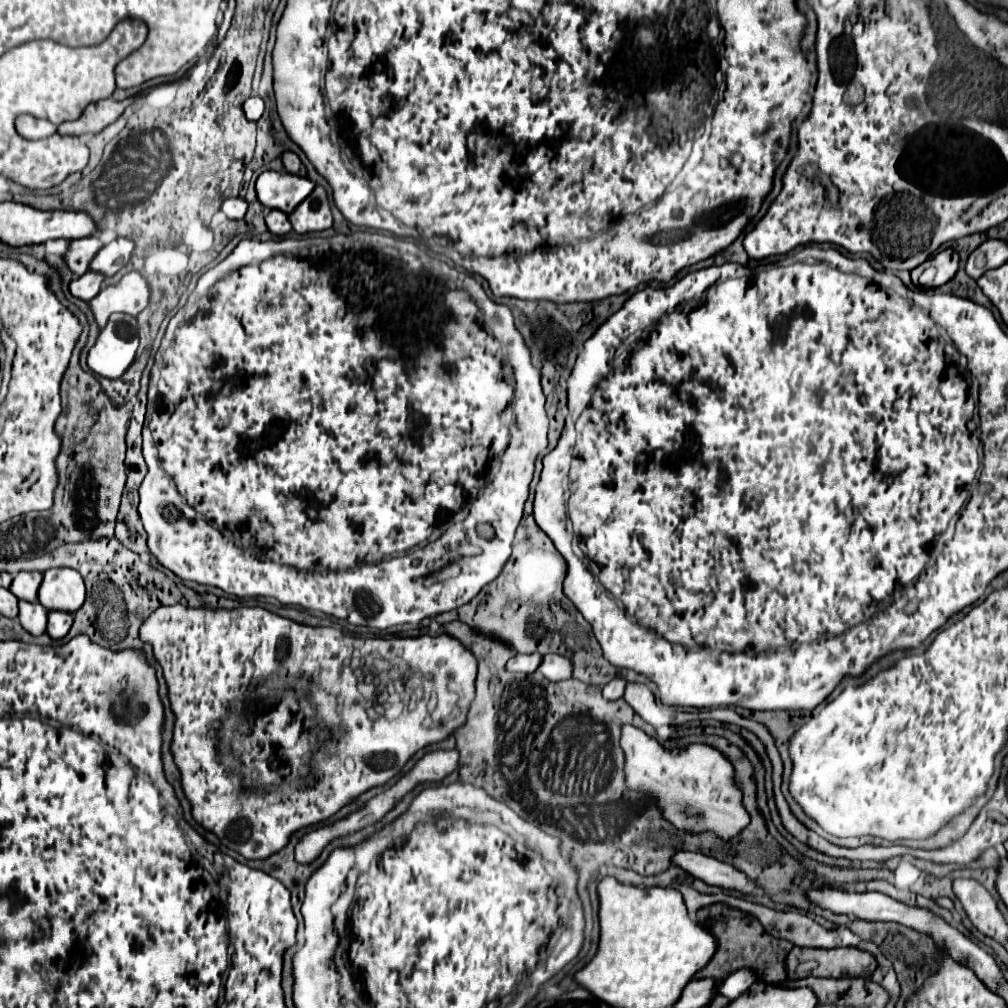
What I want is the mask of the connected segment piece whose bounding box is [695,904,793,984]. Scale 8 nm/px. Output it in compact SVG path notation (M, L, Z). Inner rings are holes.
M711 904L707 908L701 908L697 912L697 920L699 924L713 924L711 932L717 936L719 940L719 950L717 956L713 956L713 962L709 964L709 968L705 968L705 972L699 972L695 978L715 978L717 982L721 982L727 974L731 974L737 968L749 968L755 974L759 974L767 984L783 984L787 982L787 966L785 966L785 958L787 954L793 950L793 944L787 940L779 940L773 938L771 934L767 934L761 926L761 922L755 916L731 910L731 906L727 904ZM721 908L727 908L721 912ZM723 918L729 918L723 924Z

